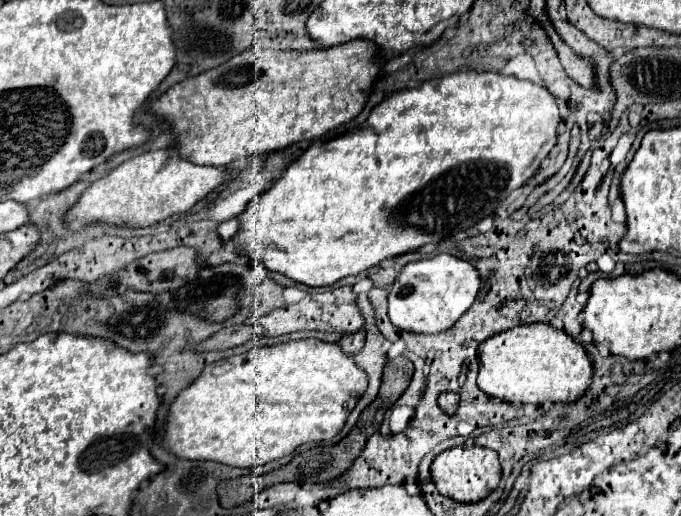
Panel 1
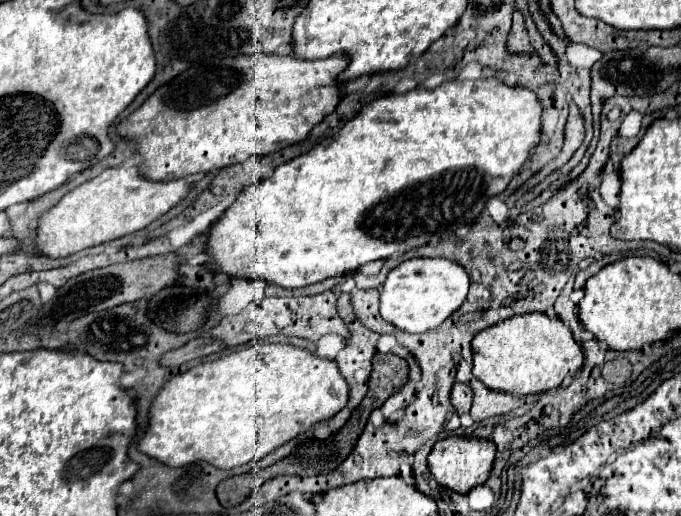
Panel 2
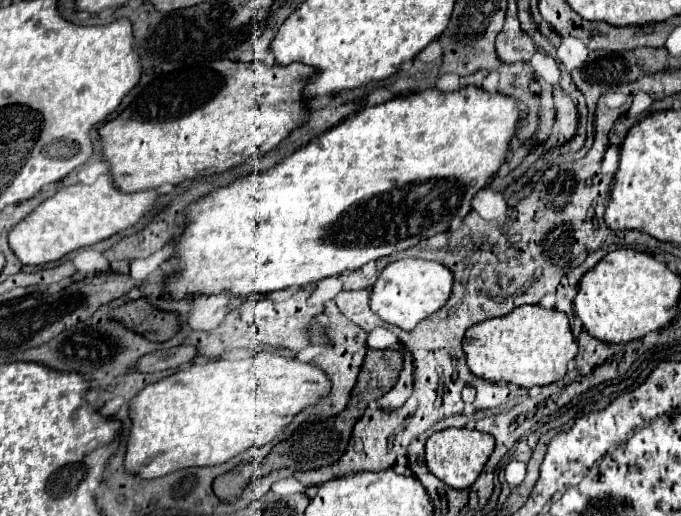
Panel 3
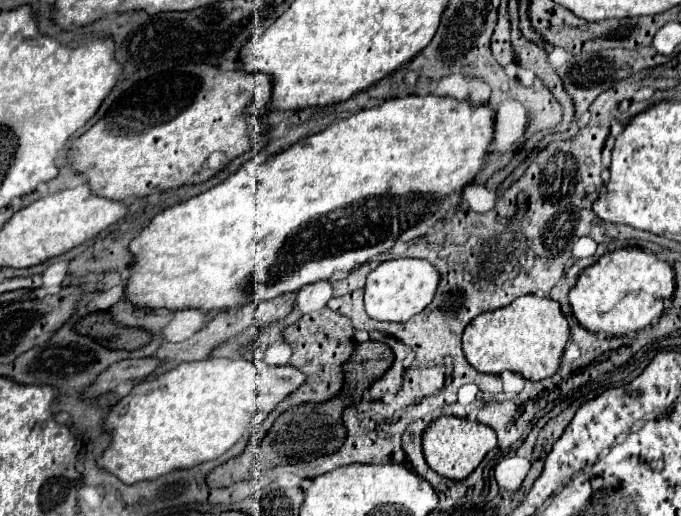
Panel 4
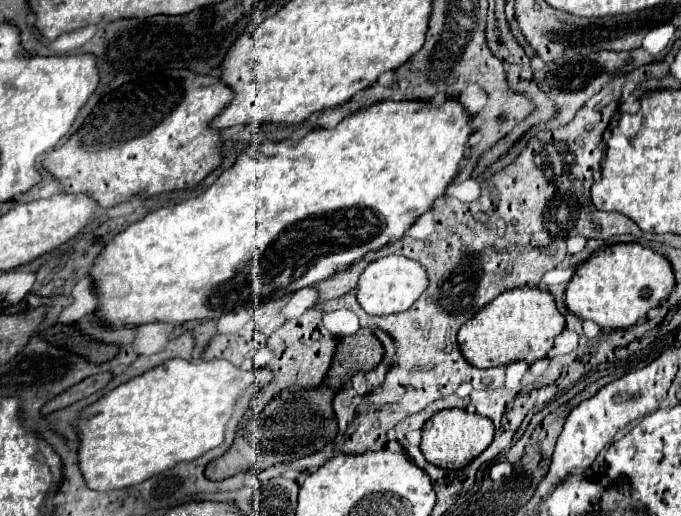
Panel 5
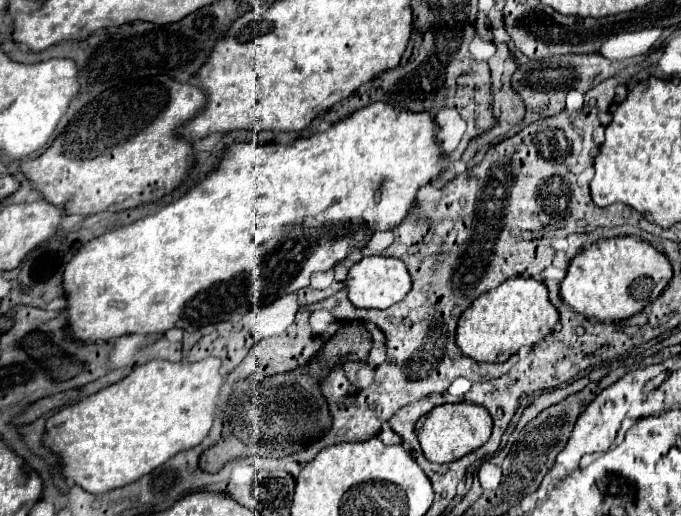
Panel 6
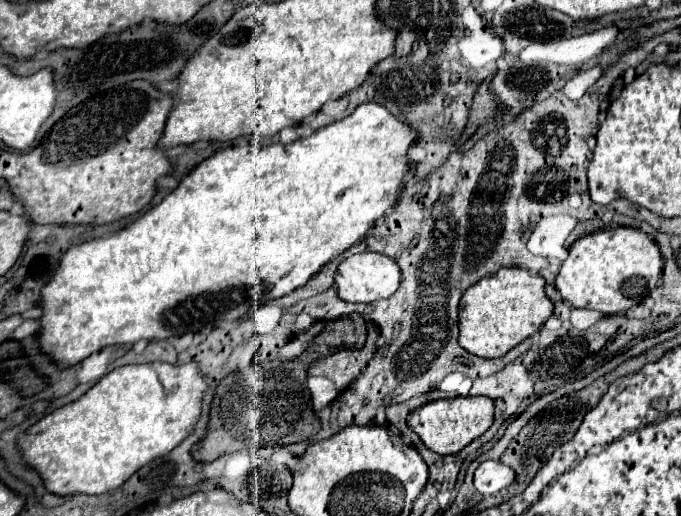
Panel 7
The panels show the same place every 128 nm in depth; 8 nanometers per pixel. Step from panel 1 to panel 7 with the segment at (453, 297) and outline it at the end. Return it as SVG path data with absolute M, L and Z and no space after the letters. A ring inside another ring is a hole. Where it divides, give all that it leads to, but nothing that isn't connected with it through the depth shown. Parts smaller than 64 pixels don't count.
M360 252L352 254L346 260L340 262L336 274L334 274L334 286L342 300L346 302L376 302L380 298L388 298L398 290L400 284L400 268L396 262L384 254L378 252Z

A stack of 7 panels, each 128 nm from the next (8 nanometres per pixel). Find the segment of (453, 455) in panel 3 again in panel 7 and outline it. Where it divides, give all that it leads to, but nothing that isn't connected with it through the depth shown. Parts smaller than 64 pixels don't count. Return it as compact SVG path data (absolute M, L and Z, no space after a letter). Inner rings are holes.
M456 396L428 402L408 414L408 426L436 454L456 454L474 438L484 434L494 420L494 404L486 396Z

